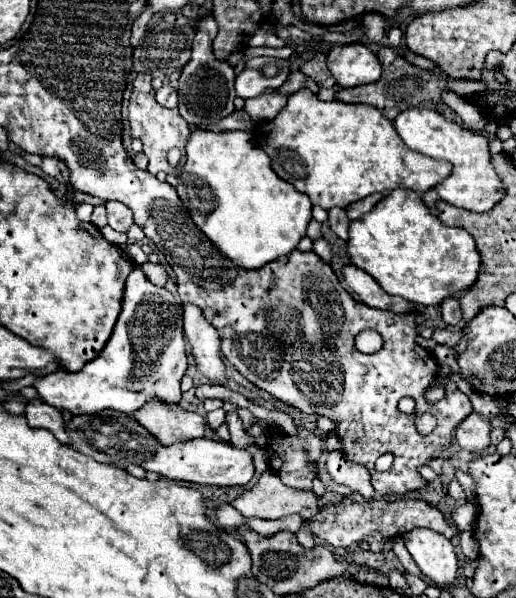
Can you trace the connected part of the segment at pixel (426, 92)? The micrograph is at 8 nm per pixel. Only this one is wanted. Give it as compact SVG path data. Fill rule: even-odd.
M381 48L379 52L379 60L383 64L383 76L373 82L373 84L365 84L365 86L355 86L355 88L337 88L335 90L335 100L341 102L363 102L363 104L371 104L375 108L379 108L383 112L385 118L395 120L395 116L411 106L417 106L421 102L441 102L441 92L447 90L445 88L445 78L447 74L441 68L435 68L435 72L427 72L421 70L415 64L409 64L405 58L401 58L393 48Z

